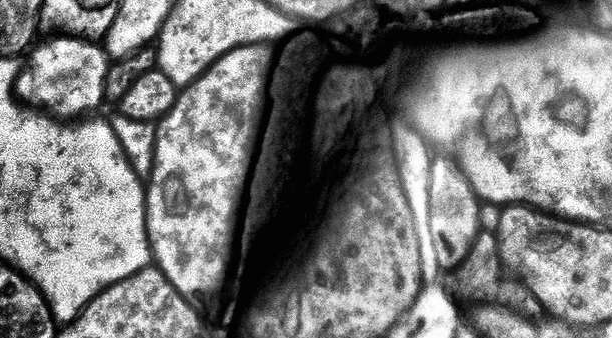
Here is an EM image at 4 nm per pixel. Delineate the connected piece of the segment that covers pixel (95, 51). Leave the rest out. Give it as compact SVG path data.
M57 35L52 39L54 41L49 41L46 45L41 46L38 44L32 50L33 58L30 59L29 66L26 64L22 68L20 75L17 76L17 81L33 81L25 85L33 85L35 105L40 107L42 103L47 103L45 111L59 119L73 119L80 115L90 114L87 112L99 108L101 100L105 97L105 80L109 77L110 56L100 44L92 45L95 44L92 40L82 39L77 35Z

